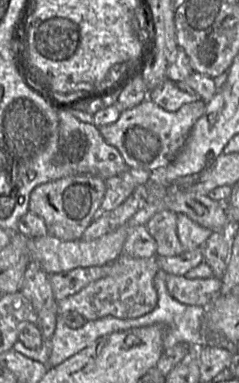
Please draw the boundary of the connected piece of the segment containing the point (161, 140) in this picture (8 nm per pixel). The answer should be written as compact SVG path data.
M146 98L137 106L122 111L116 122L98 128L104 140L120 152L128 168L153 172L165 168L174 160L192 127L204 114L205 107L206 102L197 100L175 112L168 112Z

